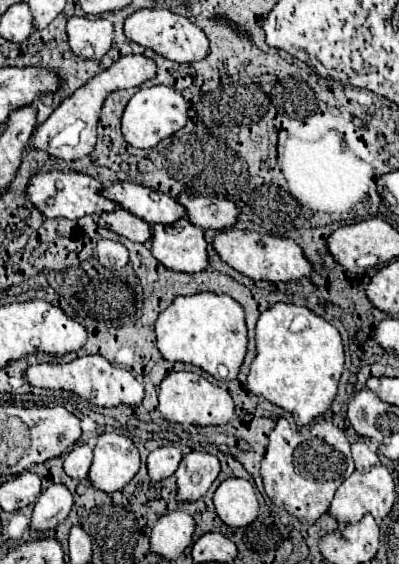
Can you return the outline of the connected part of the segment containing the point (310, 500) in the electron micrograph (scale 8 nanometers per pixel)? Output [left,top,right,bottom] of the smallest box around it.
[261,418,353,524]

